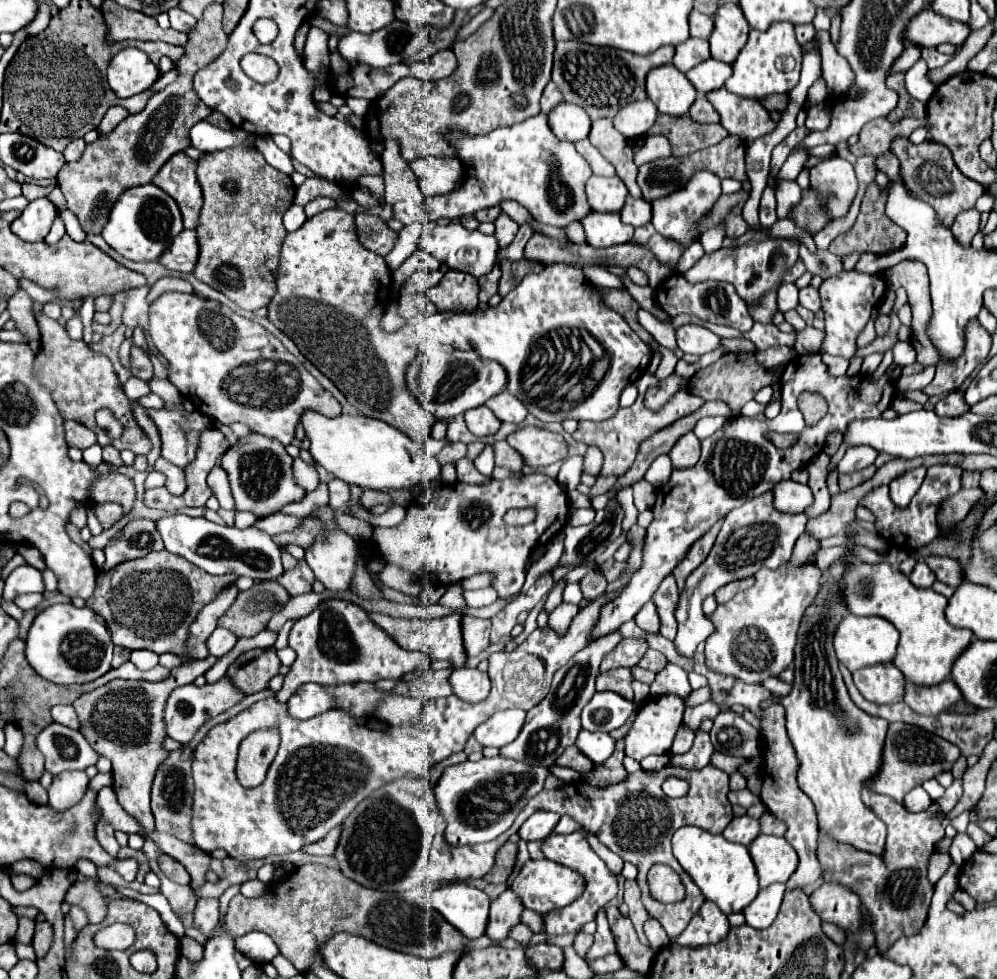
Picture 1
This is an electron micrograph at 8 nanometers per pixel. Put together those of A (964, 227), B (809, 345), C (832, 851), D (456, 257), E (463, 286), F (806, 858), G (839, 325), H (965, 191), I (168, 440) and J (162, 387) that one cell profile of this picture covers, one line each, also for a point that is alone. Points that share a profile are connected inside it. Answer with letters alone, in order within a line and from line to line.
A
B
C
D
E
F
G
H
I J

